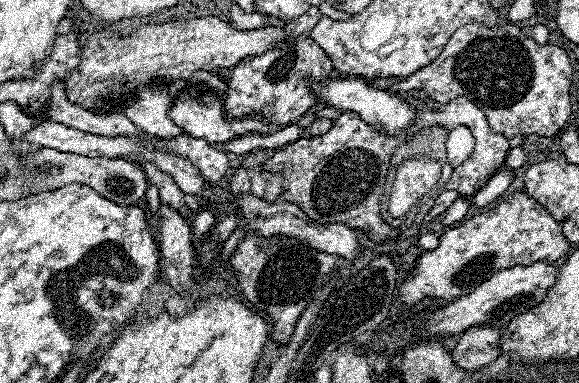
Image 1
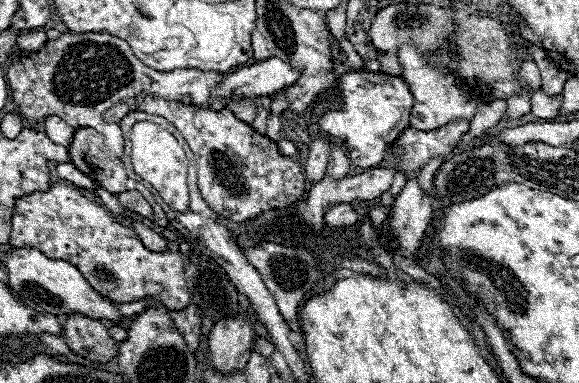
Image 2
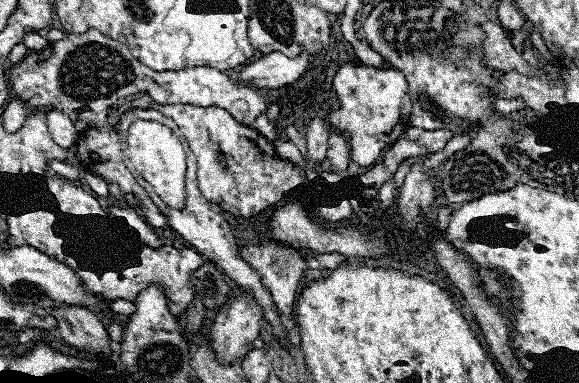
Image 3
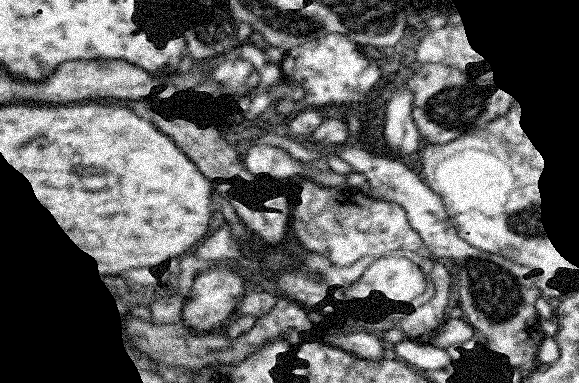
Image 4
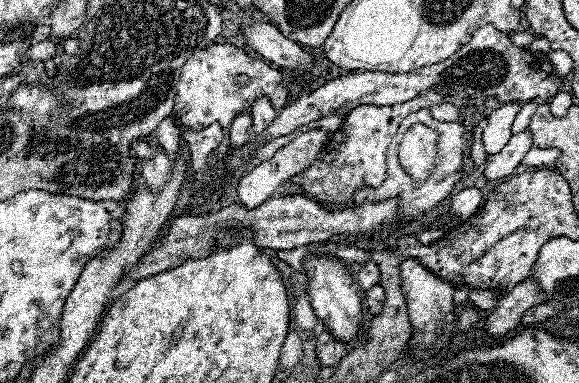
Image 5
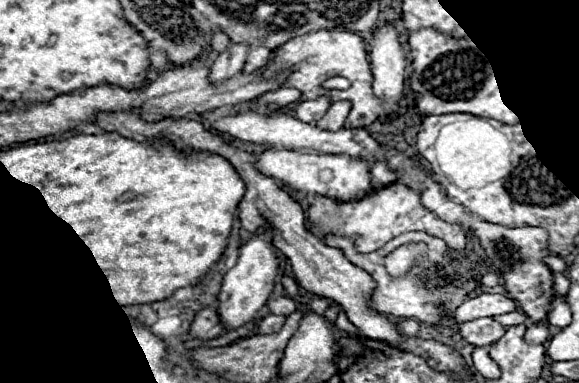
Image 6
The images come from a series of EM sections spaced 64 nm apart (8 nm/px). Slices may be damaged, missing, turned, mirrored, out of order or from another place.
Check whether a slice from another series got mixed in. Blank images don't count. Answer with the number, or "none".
none

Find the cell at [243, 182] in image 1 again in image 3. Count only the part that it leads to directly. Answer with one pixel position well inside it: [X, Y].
[337, 153]

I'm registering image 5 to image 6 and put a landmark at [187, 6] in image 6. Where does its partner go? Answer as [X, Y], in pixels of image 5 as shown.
[83, 145]

